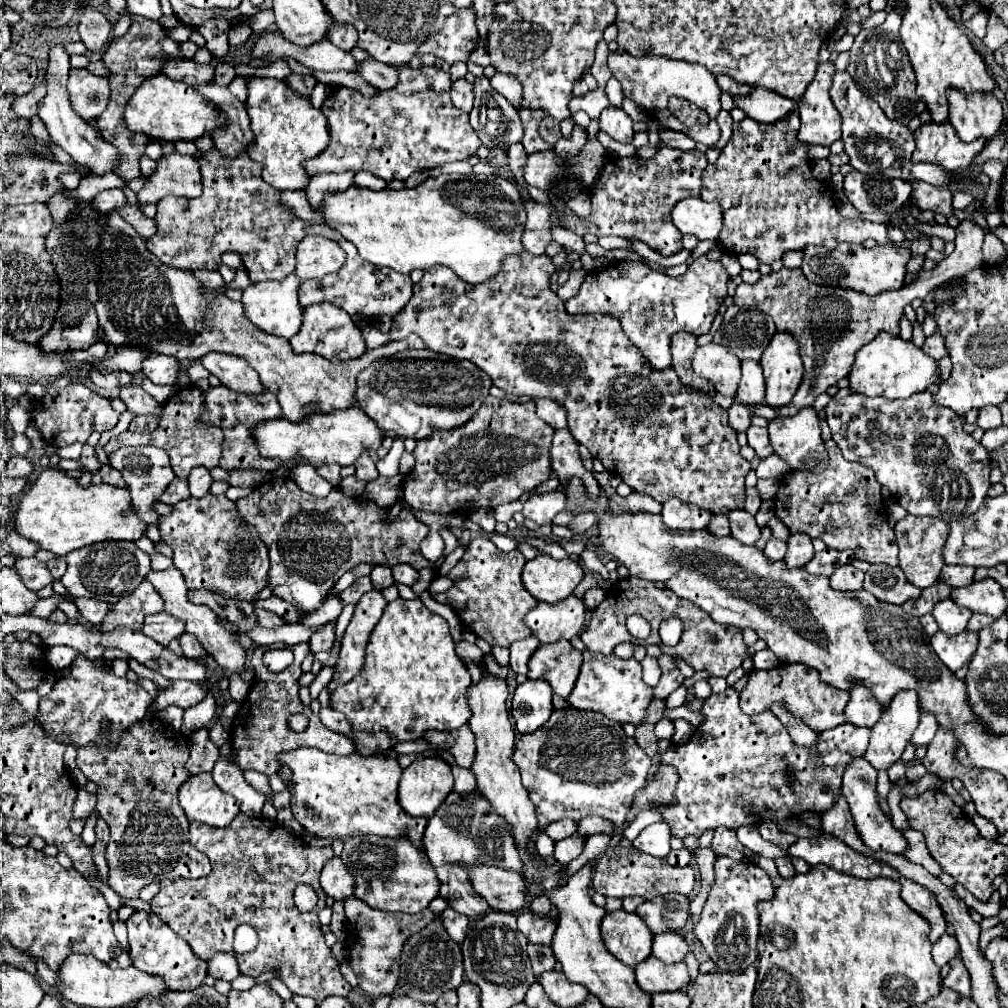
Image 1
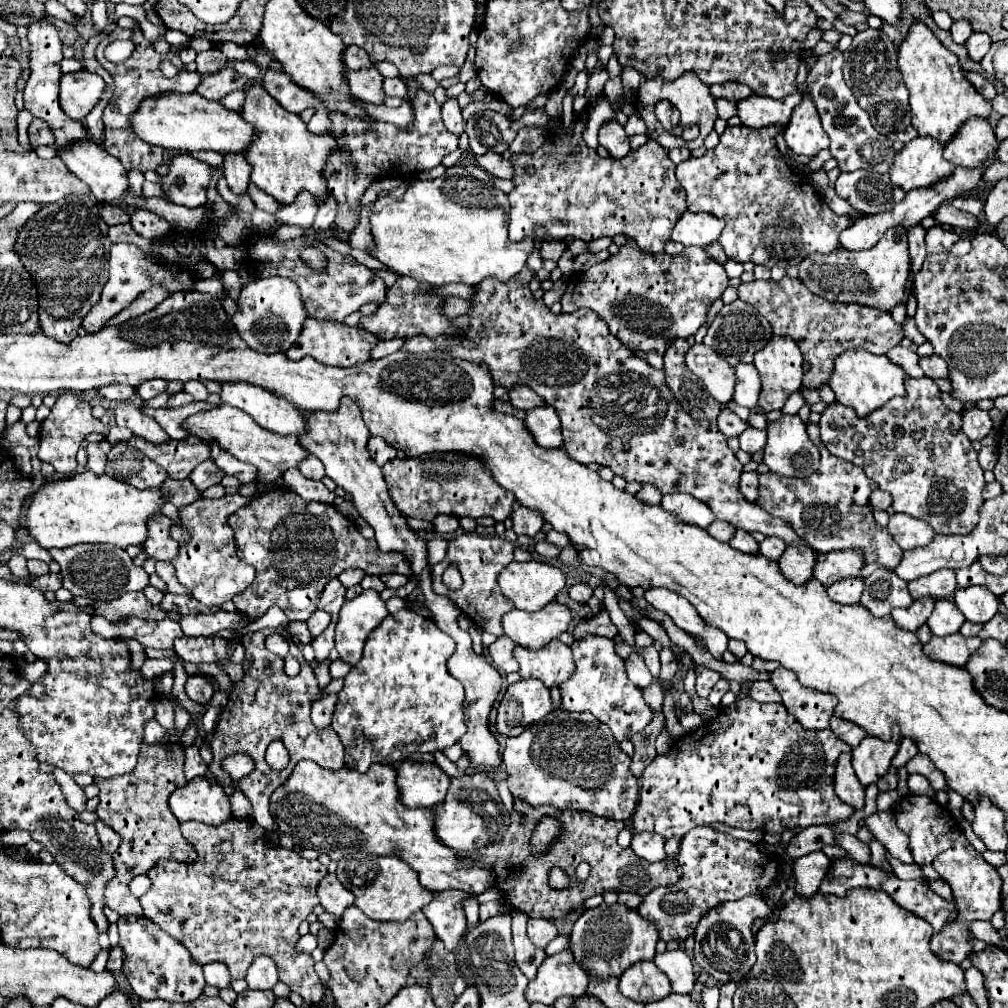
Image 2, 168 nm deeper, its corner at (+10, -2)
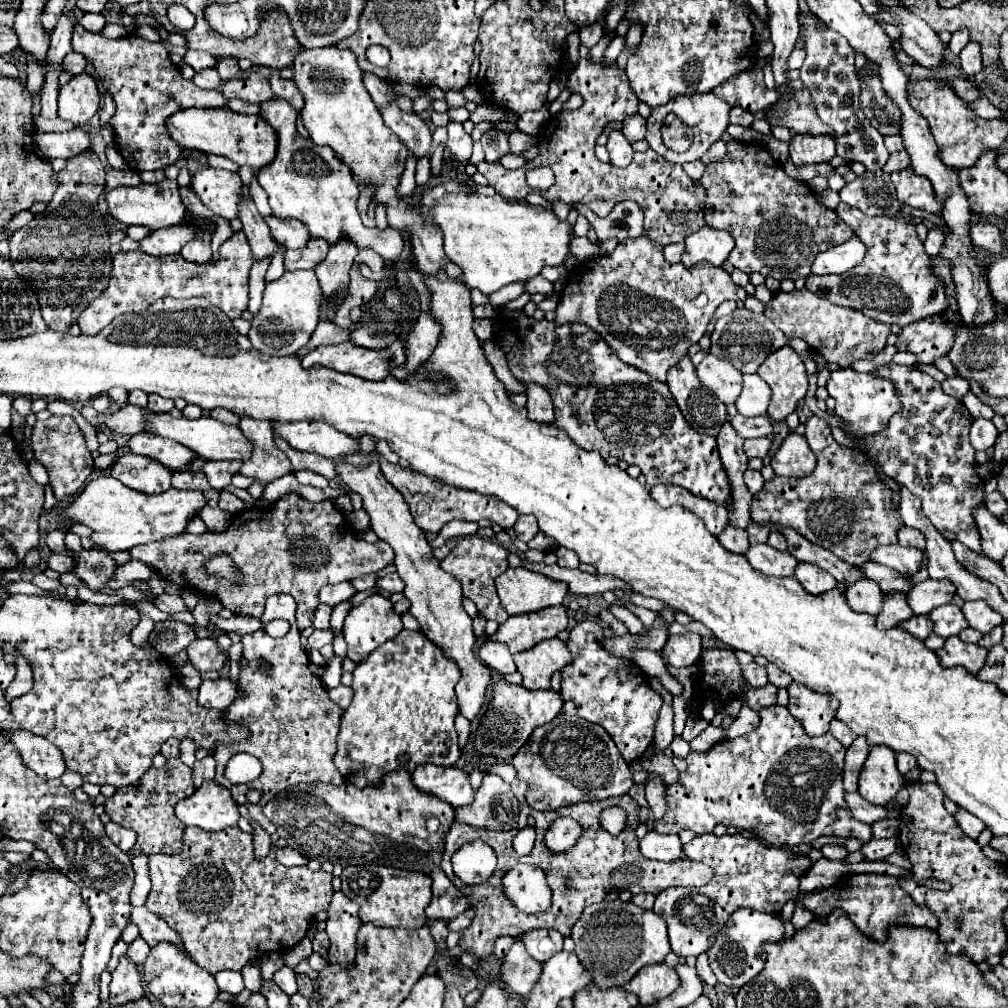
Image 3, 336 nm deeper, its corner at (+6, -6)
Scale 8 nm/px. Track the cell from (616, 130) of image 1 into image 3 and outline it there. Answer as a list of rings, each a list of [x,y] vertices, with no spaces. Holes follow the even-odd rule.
[[[611,131],[607,141],[607,151],[609,151],[613,167],[627,167],[633,159],[631,143],[621,135],[621,131]]]

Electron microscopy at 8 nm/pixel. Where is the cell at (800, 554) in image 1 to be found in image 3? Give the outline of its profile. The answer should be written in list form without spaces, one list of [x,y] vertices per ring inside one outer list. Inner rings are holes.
[[[799,563],[795,577],[813,595],[827,593],[831,589],[837,589],[837,585],[839,585],[837,579],[833,579],[833,575],[829,575],[827,571],[821,571],[821,567],[813,567],[809,563]]]

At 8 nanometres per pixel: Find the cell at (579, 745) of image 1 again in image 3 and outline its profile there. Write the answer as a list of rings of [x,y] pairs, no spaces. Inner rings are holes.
[[[557,715],[553,723],[545,723],[533,731],[533,739],[513,757],[517,777],[527,781],[527,803],[537,811],[553,811],[585,799],[607,799],[629,793],[633,775],[621,759],[609,733],[575,715]]]

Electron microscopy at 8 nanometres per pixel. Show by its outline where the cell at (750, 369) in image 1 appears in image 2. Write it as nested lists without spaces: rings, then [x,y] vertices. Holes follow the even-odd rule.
[[[739,363],[739,365],[735,365],[735,371],[737,371],[737,385],[735,385],[733,401],[747,409],[757,407],[761,381],[759,381],[759,373],[757,373],[755,365]]]

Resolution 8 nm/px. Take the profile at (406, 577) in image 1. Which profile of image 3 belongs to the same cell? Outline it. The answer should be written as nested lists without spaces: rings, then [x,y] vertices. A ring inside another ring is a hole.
[[[397,573],[379,577],[377,587],[381,587],[383,591],[389,591],[389,593],[401,593],[403,591],[403,583],[401,583],[401,577]]]

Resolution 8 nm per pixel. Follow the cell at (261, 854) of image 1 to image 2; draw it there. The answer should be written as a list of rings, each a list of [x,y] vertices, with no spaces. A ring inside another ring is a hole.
[[[227,819],[221,825],[201,825],[197,821],[181,823],[183,837],[195,847],[197,859],[191,865],[181,865],[177,861],[159,861],[159,865],[147,871],[151,879],[151,889],[139,899],[143,915],[157,923],[165,933],[183,943],[199,965],[223,961],[233,979],[245,979],[251,961],[259,955],[267,955],[275,961],[279,969],[279,979],[293,991],[299,993],[305,1003],[315,1005],[325,995],[325,983],[315,973],[313,957],[309,953],[297,953],[295,945],[299,941],[299,925],[307,919],[319,899],[315,887],[319,879],[327,875],[327,867],[319,861],[309,861],[291,849],[271,845],[261,837],[261,825],[241,819]]]

